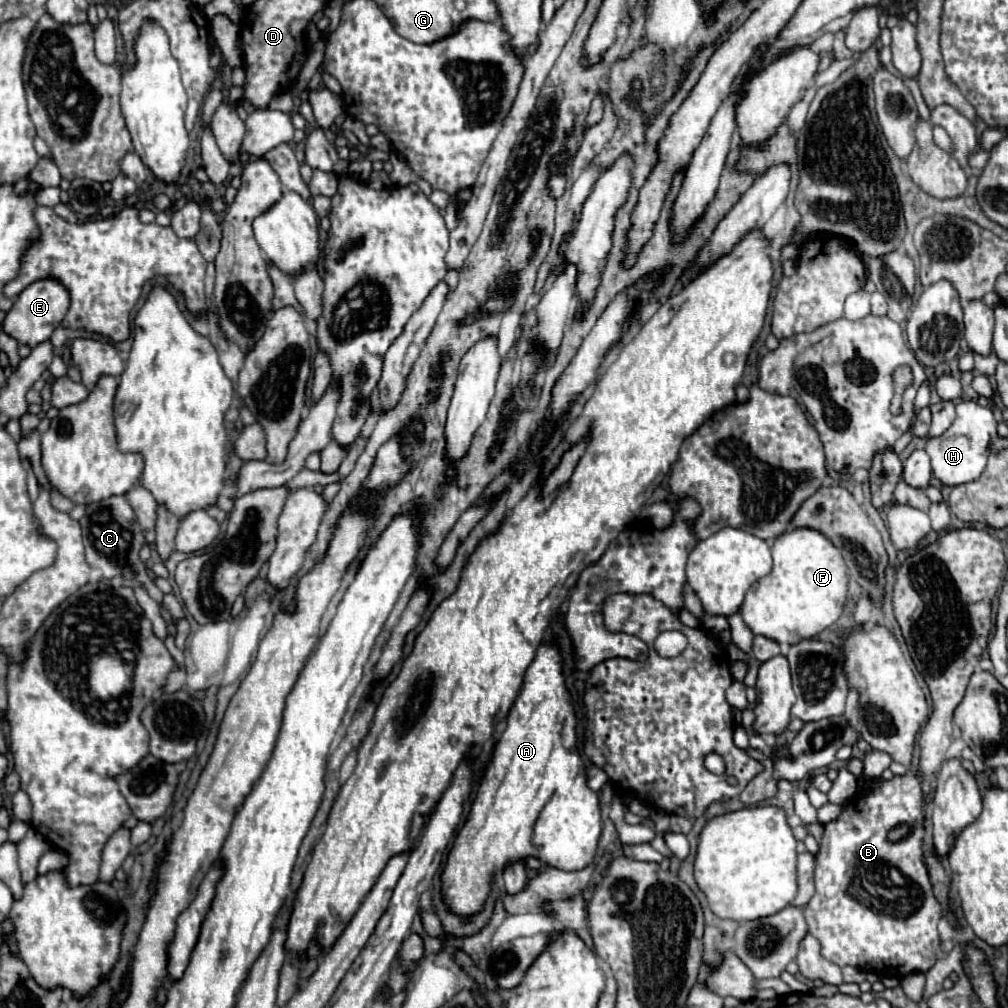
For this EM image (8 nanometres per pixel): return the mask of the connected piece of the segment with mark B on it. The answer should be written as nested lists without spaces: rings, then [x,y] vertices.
[[[913,771],[905,773],[905,775],[895,775],[893,779],[877,779],[877,781],[865,781],[865,793],[851,805],[843,807],[843,813],[825,825],[825,833],[821,839],[821,849],[815,857],[815,895],[811,897],[811,901],[805,905],[805,921],[807,921],[807,929],[813,937],[817,937],[817,941],[821,943],[821,953],[825,959],[837,963],[839,967],[845,965],[855,965],[863,971],[871,971],[877,975],[889,975],[889,977],[897,977],[903,979],[903,975],[909,973],[927,973],[935,961],[937,955],[935,951],[939,949],[939,933],[937,933],[937,923],[941,919],[943,907],[941,903],[935,899],[933,895],[933,887],[929,883],[929,875],[927,869],[923,865],[923,839],[925,839],[925,815],[927,815],[927,807],[925,807],[925,795],[921,793],[921,785],[919,779]]]

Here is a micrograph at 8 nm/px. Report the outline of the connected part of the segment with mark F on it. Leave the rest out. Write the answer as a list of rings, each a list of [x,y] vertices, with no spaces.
[[[793,529],[779,535],[775,539],[775,545],[771,547],[771,553],[773,553],[771,573],[751,585],[739,609],[745,625],[753,631],[753,635],[763,635],[777,643],[787,645],[795,645],[805,637],[817,637],[843,613],[843,603],[847,597],[847,569],[841,553],[827,537],[813,529]]]

